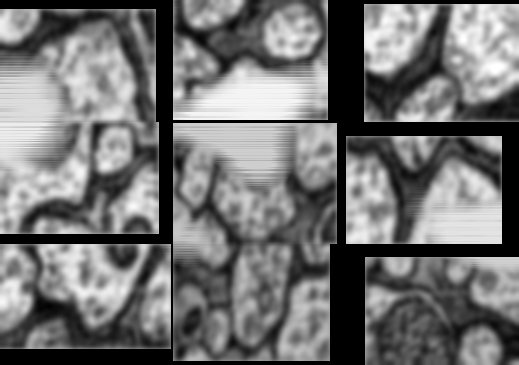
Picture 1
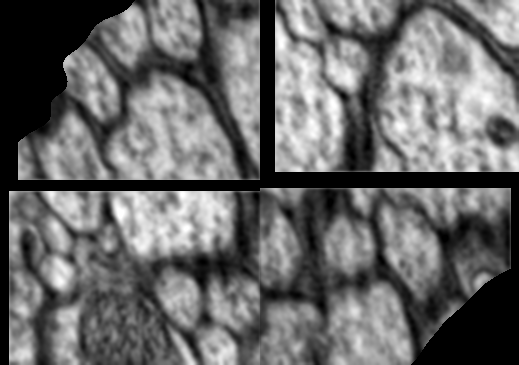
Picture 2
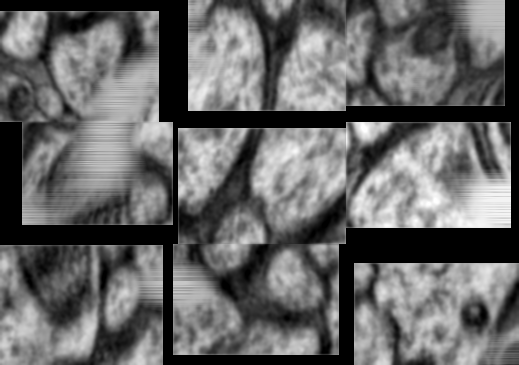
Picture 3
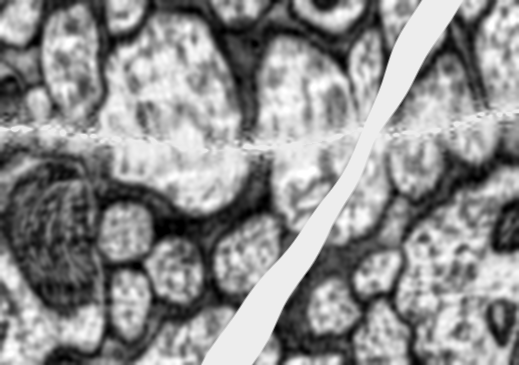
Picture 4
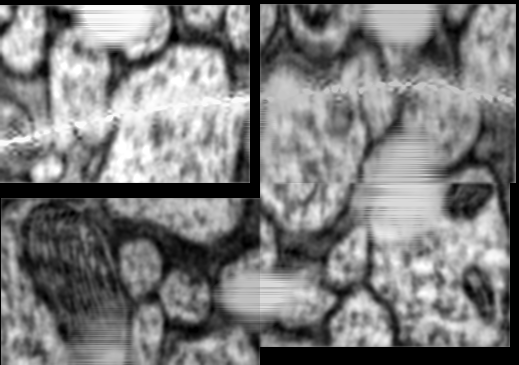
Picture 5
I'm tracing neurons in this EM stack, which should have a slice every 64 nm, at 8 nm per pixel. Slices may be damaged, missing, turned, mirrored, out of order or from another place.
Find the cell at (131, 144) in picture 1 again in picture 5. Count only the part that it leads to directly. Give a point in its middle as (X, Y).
(147, 325)

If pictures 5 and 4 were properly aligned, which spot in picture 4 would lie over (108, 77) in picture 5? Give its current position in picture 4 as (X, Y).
(97, 53)

